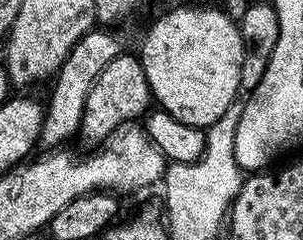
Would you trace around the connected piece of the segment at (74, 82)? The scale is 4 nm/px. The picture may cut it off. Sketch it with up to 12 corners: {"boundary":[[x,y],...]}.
{"boundary":[[94,28],[67,55],[47,100],[42,146],[78,136],[87,95],[123,52]]}

